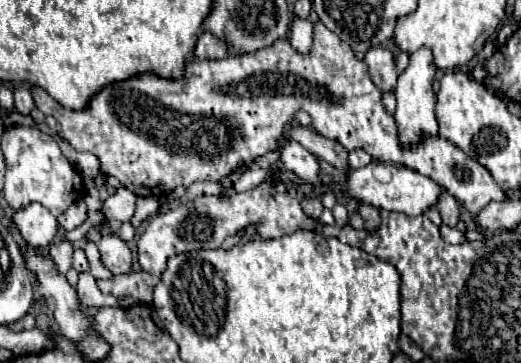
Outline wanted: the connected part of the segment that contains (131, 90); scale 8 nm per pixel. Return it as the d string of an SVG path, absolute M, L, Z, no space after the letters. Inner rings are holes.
M321 21L313 23L313 47L309 53L295 51L289 39L279 39L271 47L263 47L255 53L227 57L221 61L193 59L187 63L185 77L179 81L157 79L155 75L139 75L127 79L125 83L111 83L95 95L91 107L87 107L85 111L69 111L61 107L53 97L49 97L39 87L33 87L31 93L39 111L43 111L45 115L53 115L61 123L63 139L53 133L44 122L38 123L37 129L59 143L63 155L83 177L95 179L101 173L107 177L115 177L121 181L121 185L125 185L139 197L161 197L163 193L169 193L179 185L187 189L197 181L219 181L231 175L243 163L251 163L257 157L275 151L279 137L287 131L287 127L291 127L291 123L295 121L295 113L303 109L311 115L315 131L319 131L323 137L335 139L347 151L363 149L379 161L405 165L409 169L419 171L421 175L431 177L475 215L489 201L505 199L505 193L493 181L491 173L441 135L431 135L419 139L417 143L411 143L409 147L403 147L399 139L397 121L391 113L385 111L381 101L383 93L371 81L367 63L357 59L353 49L345 41L341 41L331 29L327 29Z

